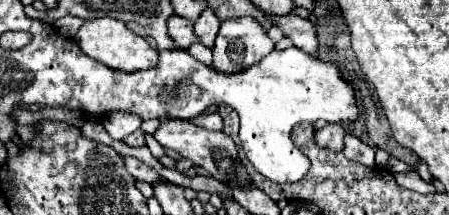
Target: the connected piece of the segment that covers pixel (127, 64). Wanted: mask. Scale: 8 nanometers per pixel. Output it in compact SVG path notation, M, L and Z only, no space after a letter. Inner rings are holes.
M111 17L85 21L75 39L83 53L97 59L99 63L105 63L109 69L115 69L115 71L145 71L159 63L159 59L157 59L159 53L155 49L151 49L151 45L145 41L145 37L129 31L123 21L117 21Z

